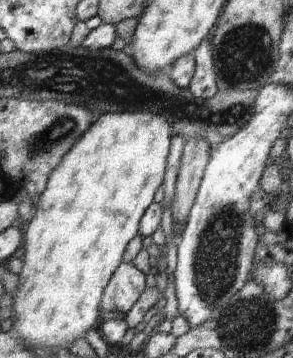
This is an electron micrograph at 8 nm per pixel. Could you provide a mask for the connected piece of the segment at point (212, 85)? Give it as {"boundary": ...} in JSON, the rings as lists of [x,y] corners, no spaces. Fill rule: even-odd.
{"boundary":[[[204,38],[196,46],[196,50],[192,54],[194,54],[194,76],[192,76],[190,84],[188,84],[188,92],[194,94],[196,98],[208,100],[208,98],[212,98],[218,92],[210,38]]]}

